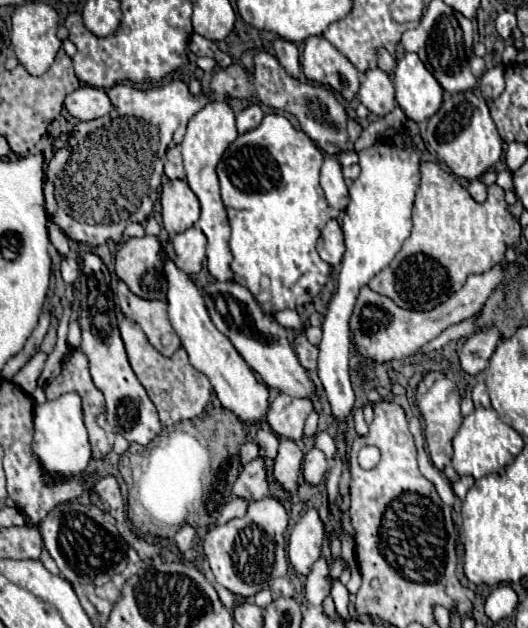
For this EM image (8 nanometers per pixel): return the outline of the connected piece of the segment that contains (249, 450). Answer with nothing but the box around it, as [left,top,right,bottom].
[238,441,258,465]

